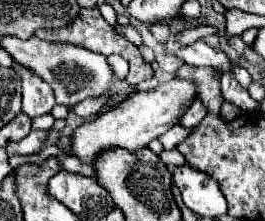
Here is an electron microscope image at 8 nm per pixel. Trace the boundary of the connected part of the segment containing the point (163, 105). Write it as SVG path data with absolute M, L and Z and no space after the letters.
M171 79L155 89L141 91L127 99L125 103L117 105L115 109L109 109L95 117L93 121L87 121L81 127L77 127L71 135L69 155L75 155L85 165L93 165L95 159L109 149L127 149L131 153L137 153L139 149L147 147L151 139L157 139L161 133L173 127L183 109L187 109L187 105L191 105L193 99L195 85L191 81L181 79Z

